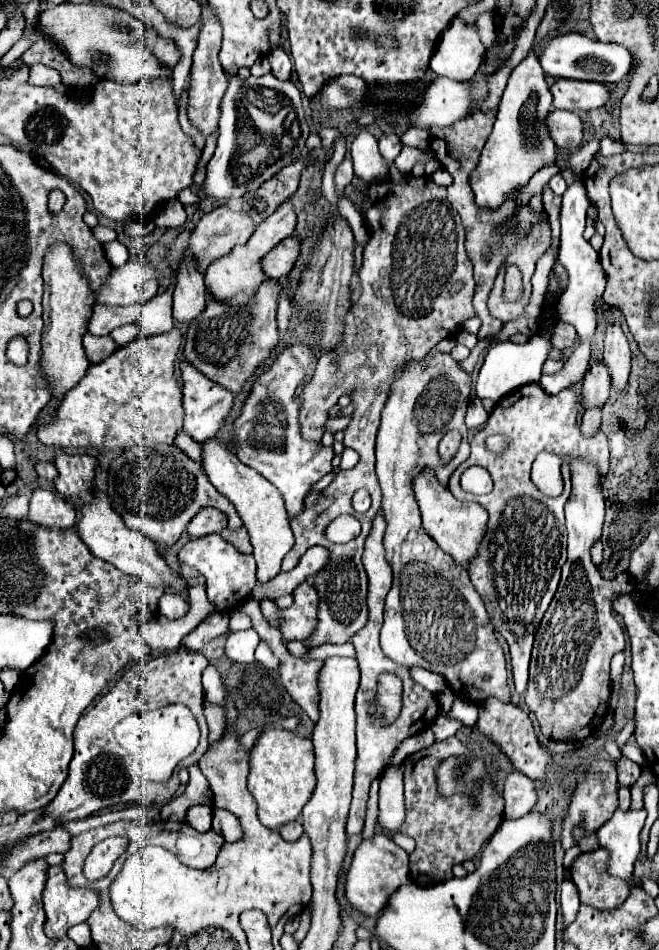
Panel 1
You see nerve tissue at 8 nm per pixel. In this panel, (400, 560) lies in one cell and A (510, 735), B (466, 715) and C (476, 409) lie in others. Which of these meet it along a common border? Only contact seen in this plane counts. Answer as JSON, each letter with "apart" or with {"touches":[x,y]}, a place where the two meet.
{"A":{"touches":[496,698]},"B":{"touches":[468,699]},"C":{"touches":[465,414]}}

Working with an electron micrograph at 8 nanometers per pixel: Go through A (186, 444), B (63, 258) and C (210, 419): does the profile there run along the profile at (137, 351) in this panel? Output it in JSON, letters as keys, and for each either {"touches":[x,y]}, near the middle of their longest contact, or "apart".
{"A":{"touches":[176,435]},"B":{"touches":[75,384]},"C":{"touches":[182,407]}}

